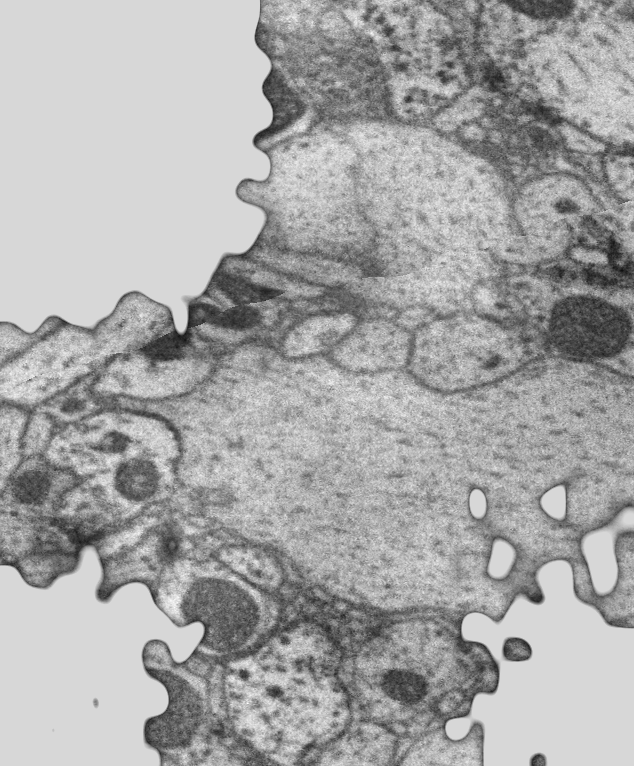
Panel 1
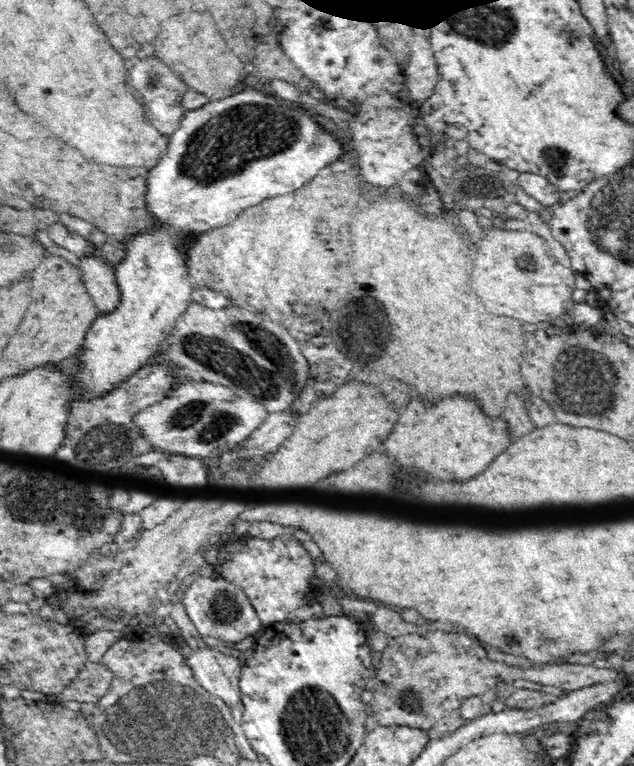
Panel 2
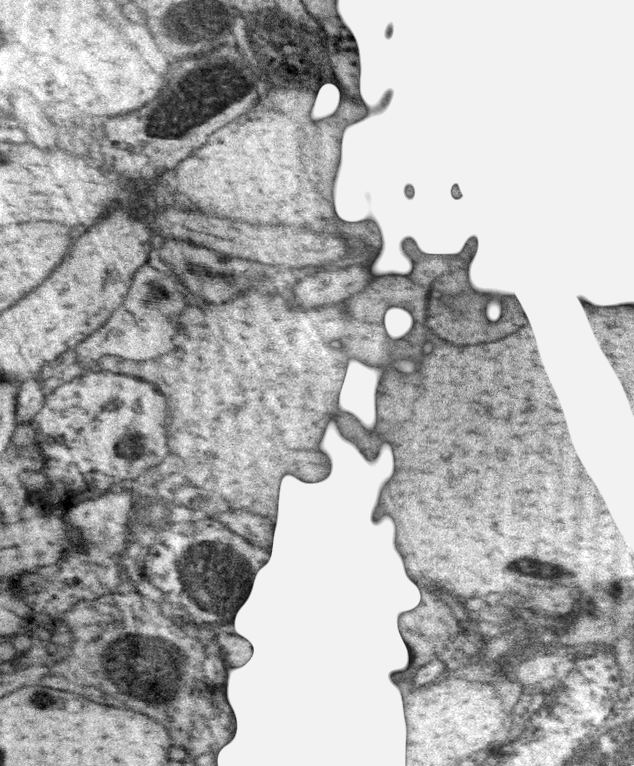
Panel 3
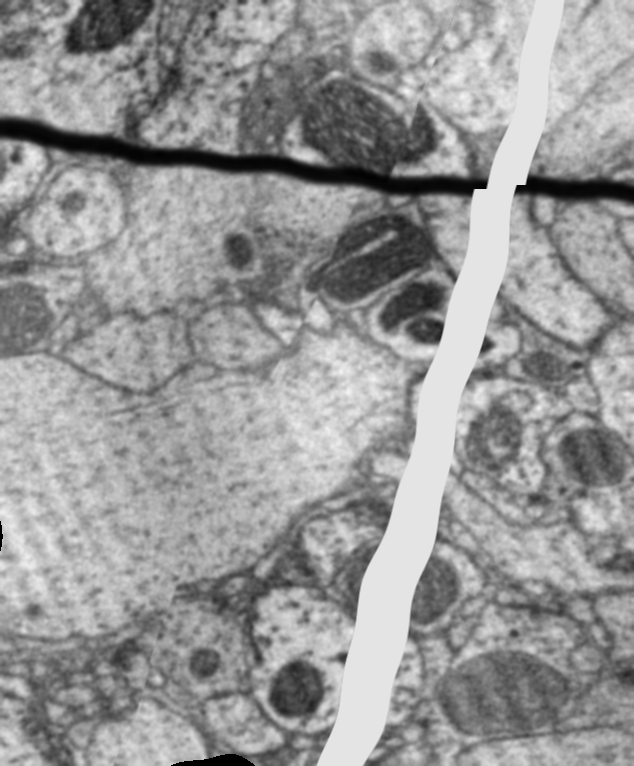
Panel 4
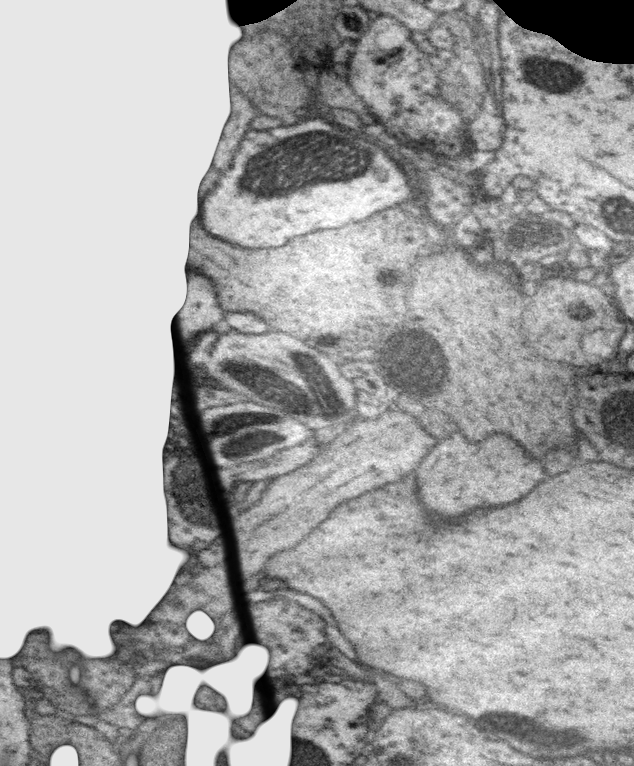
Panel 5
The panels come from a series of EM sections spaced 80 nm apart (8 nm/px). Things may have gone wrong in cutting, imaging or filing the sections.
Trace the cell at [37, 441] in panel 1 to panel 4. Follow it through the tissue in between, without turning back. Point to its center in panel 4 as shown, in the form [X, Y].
[581, 391]

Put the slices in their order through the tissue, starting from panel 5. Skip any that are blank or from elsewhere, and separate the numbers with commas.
5, 2, 4, 1, 3

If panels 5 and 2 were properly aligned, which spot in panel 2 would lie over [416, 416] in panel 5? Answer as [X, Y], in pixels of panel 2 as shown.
[373, 392]

